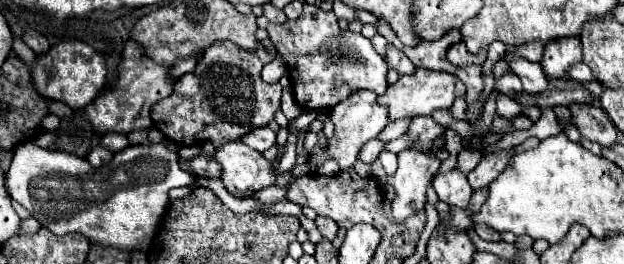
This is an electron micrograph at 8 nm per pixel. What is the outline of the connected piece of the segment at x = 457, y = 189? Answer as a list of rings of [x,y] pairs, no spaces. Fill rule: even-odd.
[[[457,167],[447,173],[437,173],[431,185],[443,203],[455,205],[455,207],[465,207],[473,193],[467,183],[467,175]]]

